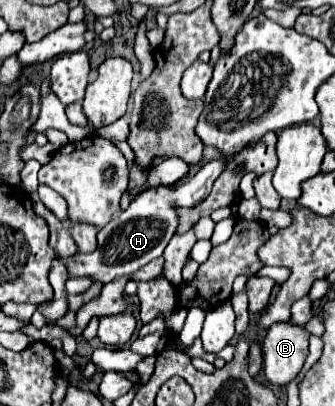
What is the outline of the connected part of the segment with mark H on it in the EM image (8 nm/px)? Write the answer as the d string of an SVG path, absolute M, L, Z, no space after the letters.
M212 160L206 166L200 168L200 172L182 184L180 188L168 188L168 186L158 186L150 188L136 198L132 198L130 206L120 212L108 226L104 226L98 232L98 248L94 254L76 254L74 258L68 260L68 272L72 276L92 276L94 280L100 282L112 282L120 276L134 274L138 268L148 264L150 260L162 256L168 240L174 236L176 226L178 226L178 216L174 214L174 206L196 206L202 202L212 188L212 182L220 176L224 168L222 160Z

